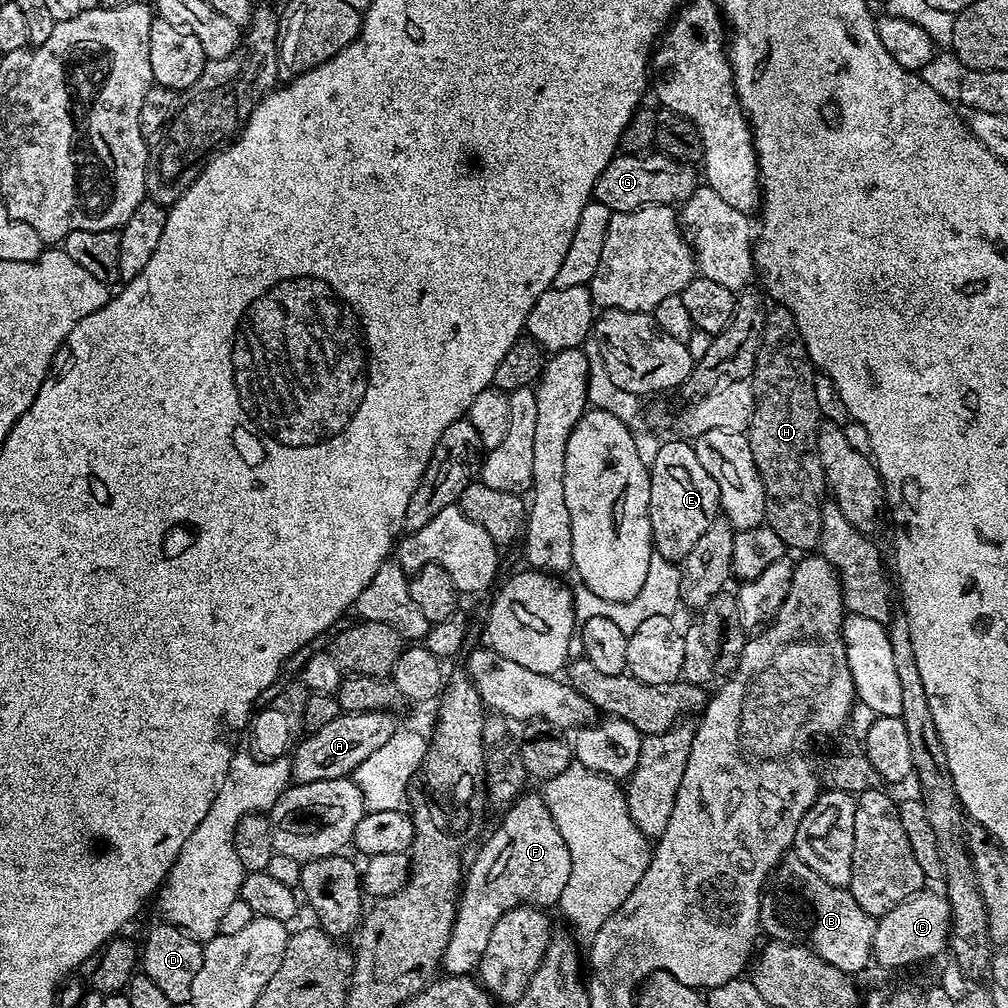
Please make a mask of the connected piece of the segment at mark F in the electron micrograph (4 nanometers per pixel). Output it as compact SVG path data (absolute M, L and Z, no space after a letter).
M543 795L523 796L505 811L509 812L501 818L492 837L481 846L472 865L469 868L467 865L466 875L462 880L460 904L456 908L456 921L442 961L443 971L447 975L466 976L479 969L482 954L486 954L486 942L490 942L490 934L494 926L498 926L498 918L502 918L502 914L521 906L551 909L551 904L552 907L559 905L562 890L566 890L566 881L570 878L570 850L566 850L566 842L562 842L562 834L558 834L558 826L554 826L554 818L544 805Z

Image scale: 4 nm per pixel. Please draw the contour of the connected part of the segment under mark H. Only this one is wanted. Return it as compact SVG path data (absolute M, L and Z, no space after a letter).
M769 307L758 358L750 377L756 405L746 435L764 487L764 524L782 538L788 550L797 548L800 554L819 545L820 506L826 500L822 458L818 458L818 430L822 417L815 398L817 373L794 314L790 314L788 308Z

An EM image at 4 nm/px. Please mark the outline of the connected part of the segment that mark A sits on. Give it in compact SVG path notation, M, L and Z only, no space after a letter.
M391 711L345 712L322 730L307 733L290 753L290 776L297 784L318 782L319 779L338 779L355 773L356 767L374 750L382 750L397 732L398 724Z

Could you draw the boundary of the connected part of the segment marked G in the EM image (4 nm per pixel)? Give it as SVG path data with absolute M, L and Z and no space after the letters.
M659 150L647 154L618 154L608 163L606 170L602 170L592 194L595 200L602 202L602 206L609 208L612 213L629 212L645 204L680 206L696 193L696 176L698 180L697 165L684 164Z

